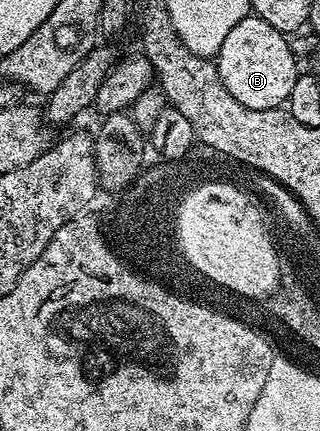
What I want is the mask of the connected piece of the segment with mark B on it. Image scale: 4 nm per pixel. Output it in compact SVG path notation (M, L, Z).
M249 16L225 36L217 55L219 75L233 100L245 104L245 108L254 110L277 110L286 103L293 84L299 78L301 70L297 68L297 59L291 50L288 35L269 28L265 20Z

